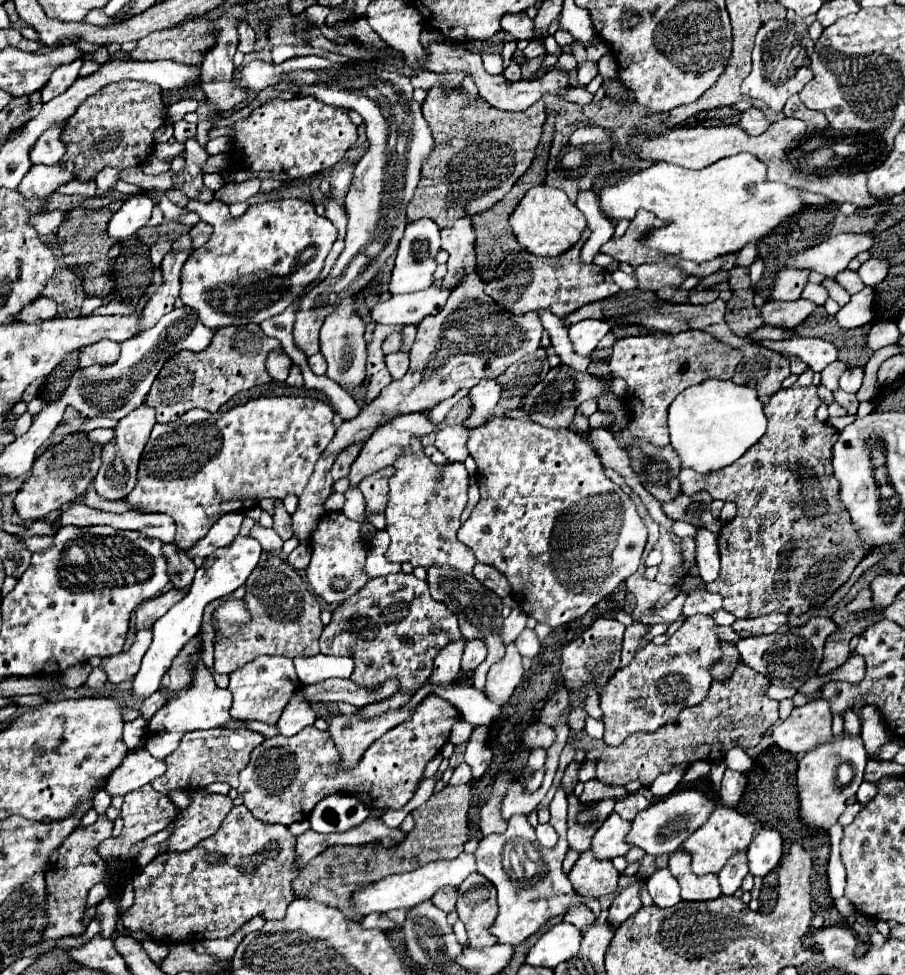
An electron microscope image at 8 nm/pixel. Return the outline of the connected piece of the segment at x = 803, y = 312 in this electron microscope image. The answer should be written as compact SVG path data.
M795 299L795 301L767 301L763 307L759 307L759 317L763 319L765 325L773 327L785 327L793 329L797 327L803 319L807 319L813 313L815 305L805 299Z

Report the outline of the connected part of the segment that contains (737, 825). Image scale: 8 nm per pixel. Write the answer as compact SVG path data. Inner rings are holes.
M717 807L715 813L709 817L709 821L699 827L689 839L683 841L683 849L691 855L691 869L695 875L707 875L707 873L719 873L725 861L737 853L737 851L747 851L751 837L753 837L755 825L735 809L727 807Z

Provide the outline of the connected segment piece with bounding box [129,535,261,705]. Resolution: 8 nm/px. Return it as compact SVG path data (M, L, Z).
M235 537L231 541L231 545L221 547L217 551L213 551L209 557L205 557L203 565L197 569L195 579L187 591L187 595L173 605L155 625L153 625L153 641L147 649L147 653L143 655L141 661L141 669L139 673L133 677L133 685L131 685L131 697L129 697L129 705L137 705L143 699L151 697L159 687L161 687L161 679L163 675L169 671L173 659L179 655L179 651L187 645L189 639L193 639L199 633L199 625L201 625L201 617L203 617L203 609L207 603L211 603L213 599L225 597L229 593L233 593L237 587L241 587L247 577L251 575L251 571L255 569L257 561L261 557L261 545L259 541L255 541L253 537Z

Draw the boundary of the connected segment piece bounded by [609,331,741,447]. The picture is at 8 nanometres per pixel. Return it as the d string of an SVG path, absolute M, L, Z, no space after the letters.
M683 331L677 335L657 333L645 337L625 337L617 339L611 347L609 369L611 377L623 379L629 385L629 411L631 421L627 429L621 433L621 447L631 445L633 437L649 441L657 447L665 447L669 443L667 431L667 409L671 401L689 385L697 385L709 377L713 379L731 379L737 363L741 361L741 353L727 345L717 343L705 331Z

